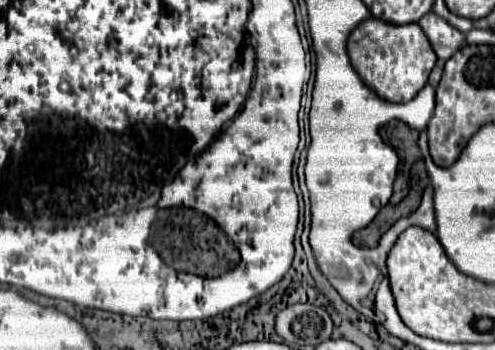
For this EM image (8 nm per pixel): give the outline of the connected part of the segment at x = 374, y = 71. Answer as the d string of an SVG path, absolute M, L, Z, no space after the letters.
M376 18L360 22L348 36L348 56L360 78L384 100L408 102L428 82L430 70L436 64L434 50L418 24L390 24Z

